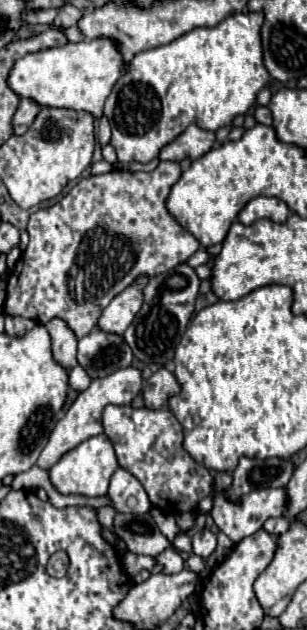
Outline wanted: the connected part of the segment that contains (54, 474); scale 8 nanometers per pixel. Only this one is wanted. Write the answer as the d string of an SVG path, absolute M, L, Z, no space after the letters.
M98 434L94 438L88 438L80 446L66 452L50 470L50 480L56 490L62 494L82 494L82 496L104 496L108 492L108 482L114 470L118 468L116 454L112 448L110 438L106 434Z

